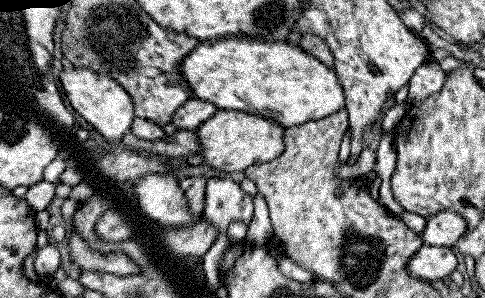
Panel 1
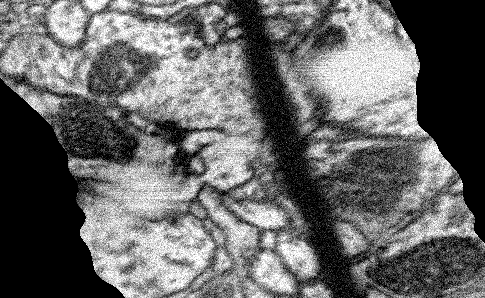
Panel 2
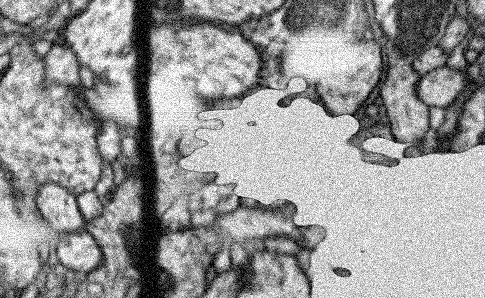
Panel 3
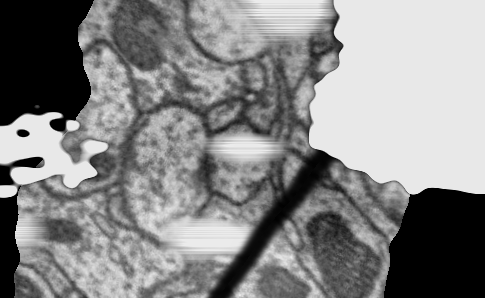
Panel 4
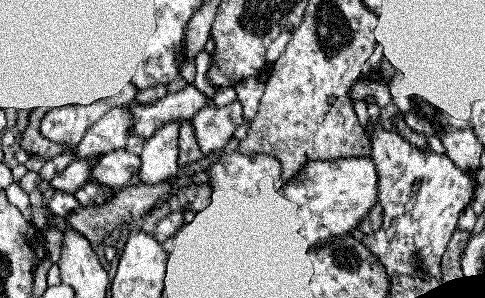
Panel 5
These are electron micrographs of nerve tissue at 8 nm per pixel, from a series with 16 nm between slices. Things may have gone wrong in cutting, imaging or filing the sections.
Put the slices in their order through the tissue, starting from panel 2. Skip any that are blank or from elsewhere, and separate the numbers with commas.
2, 1, 5, 3, 4

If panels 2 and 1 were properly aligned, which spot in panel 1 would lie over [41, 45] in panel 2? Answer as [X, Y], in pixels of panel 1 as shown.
[425, 296]

